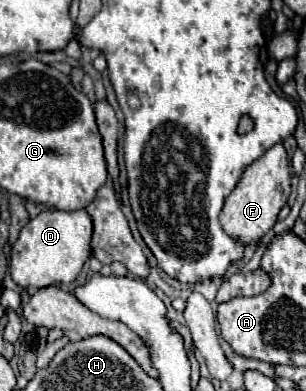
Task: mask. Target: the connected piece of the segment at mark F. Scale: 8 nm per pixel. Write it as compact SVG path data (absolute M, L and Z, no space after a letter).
M278 144L272 146L262 158L258 158L244 170L238 186L228 196L220 212L220 226L228 236L232 236L244 246L250 242L258 242L276 224L276 218L280 210L286 206L288 196L290 196L290 162L284 146Z

